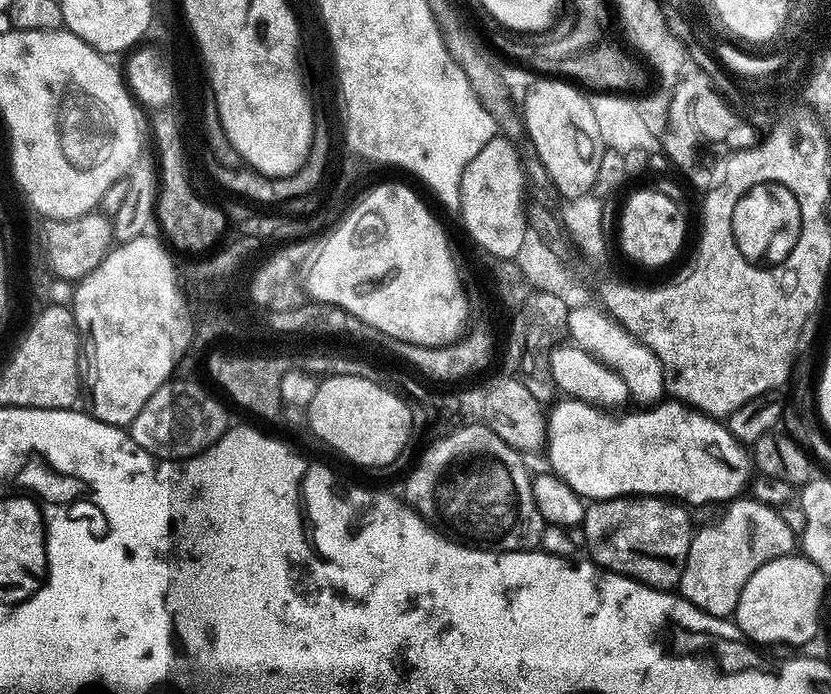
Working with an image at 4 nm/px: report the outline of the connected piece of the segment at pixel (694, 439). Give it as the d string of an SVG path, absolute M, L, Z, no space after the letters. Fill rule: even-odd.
M564 398L556 409L547 413L548 417L548 438L546 441L546 453L548 452L548 460L551 471L561 476L569 486L571 486L577 494L582 498L595 502L598 500L613 500L616 496L658 496L661 498L671 498L676 502L683 502L685 505L692 504L712 504L715 500L724 500L723 502L731 502L741 495L740 492L749 487L750 475L748 476L748 468L750 470L750 456L746 451L745 445L734 439L728 432L727 427L719 419L711 416L705 416L704 413L696 411L695 408L687 407L679 402L660 402L649 410L633 410L629 416L622 416L615 420L615 415L607 414L605 411L591 404L584 404L580 400Z

